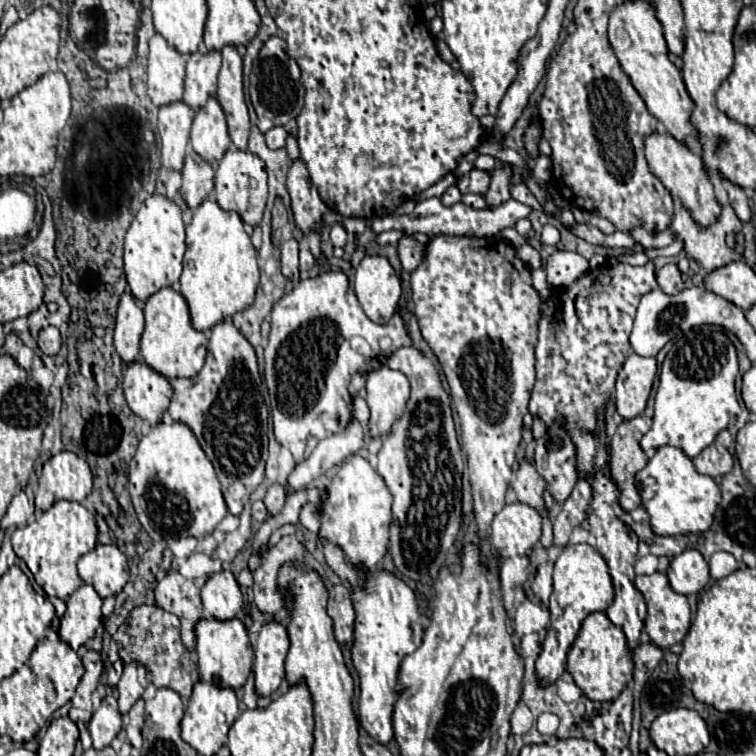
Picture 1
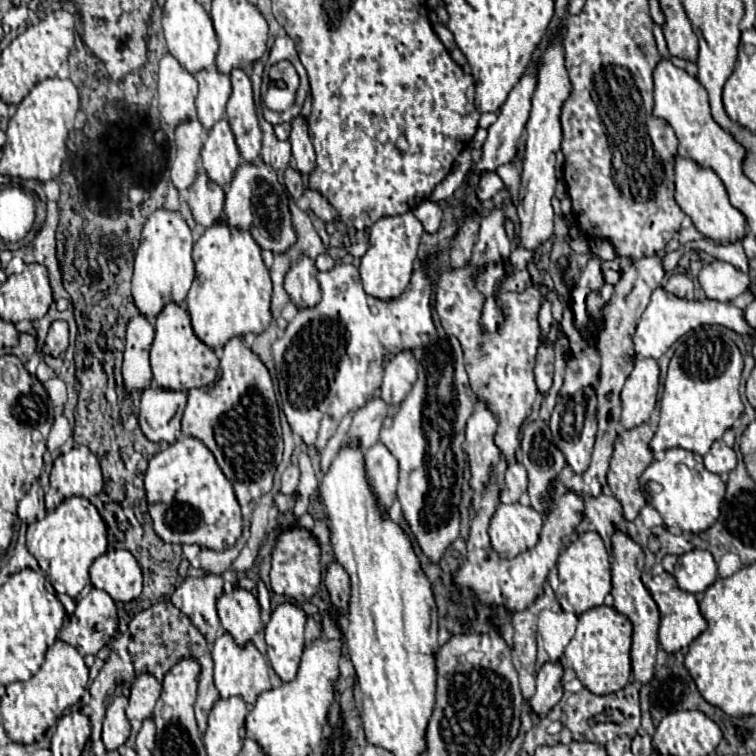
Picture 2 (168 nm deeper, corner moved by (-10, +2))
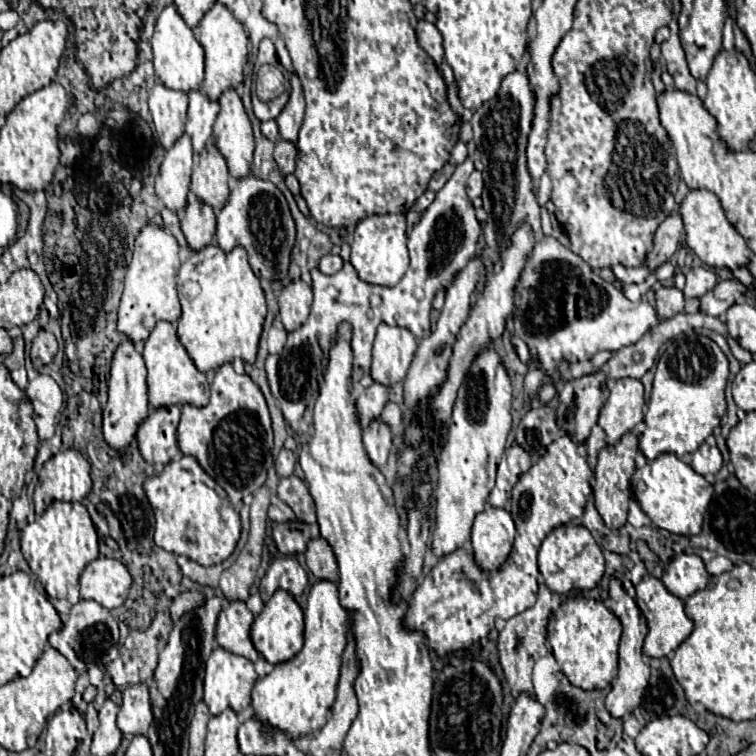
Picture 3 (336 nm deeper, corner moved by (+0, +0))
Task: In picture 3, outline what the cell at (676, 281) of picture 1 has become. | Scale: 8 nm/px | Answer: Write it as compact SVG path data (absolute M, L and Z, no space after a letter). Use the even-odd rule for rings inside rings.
M658 288L656 290L656 312L662 320L684 312L684 296L678 288Z

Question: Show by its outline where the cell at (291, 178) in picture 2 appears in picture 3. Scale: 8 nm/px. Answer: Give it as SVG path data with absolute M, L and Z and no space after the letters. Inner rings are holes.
M278 140L276 148L274 148L274 160L278 162L280 172L284 176L292 174L294 172L294 162L296 162L296 146L294 146L294 142Z

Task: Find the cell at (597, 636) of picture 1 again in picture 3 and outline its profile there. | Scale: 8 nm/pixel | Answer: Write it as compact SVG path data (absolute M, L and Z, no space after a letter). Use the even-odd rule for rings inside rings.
M568 594L560 608L550 614L546 638L556 662L560 664L570 684L584 690L596 690L610 686L612 678L618 674L620 634L620 620L600 600L584 598L580 594Z

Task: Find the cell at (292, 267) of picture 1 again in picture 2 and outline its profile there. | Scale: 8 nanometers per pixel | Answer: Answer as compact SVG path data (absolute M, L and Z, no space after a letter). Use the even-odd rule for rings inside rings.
M300 256L288 270L286 292L296 306L316 306L320 300L320 288L316 282L316 266L310 256Z

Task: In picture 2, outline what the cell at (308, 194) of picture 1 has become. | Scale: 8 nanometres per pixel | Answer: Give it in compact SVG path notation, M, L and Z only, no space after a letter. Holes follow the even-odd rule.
M300 116L292 122L290 144L292 144L294 168L308 180L310 172L314 172L314 168L316 168L316 154L314 154L312 140L310 140L310 134L308 134L308 124Z

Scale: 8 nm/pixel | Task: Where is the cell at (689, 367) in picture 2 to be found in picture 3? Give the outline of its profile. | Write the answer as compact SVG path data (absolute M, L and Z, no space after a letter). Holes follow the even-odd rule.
M684 336L666 348L656 364L654 388L648 402L648 412L644 414L646 430L640 440L640 452L654 460L664 452L672 452L682 458L688 452L698 450L698 446L712 434L726 414L724 388L729 377L729 362L722 350L706 336Z

